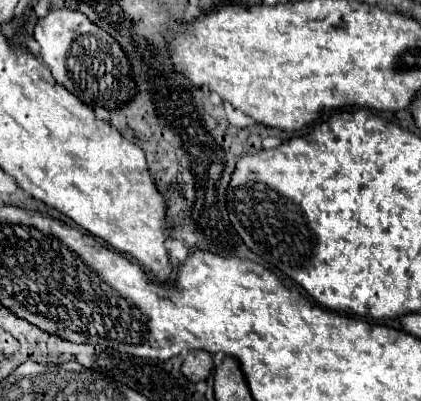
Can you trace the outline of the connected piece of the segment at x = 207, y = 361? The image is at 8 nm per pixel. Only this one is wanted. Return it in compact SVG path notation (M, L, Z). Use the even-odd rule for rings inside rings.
M191 350L185 356L185 362L181 366L181 372L191 380L191 382L199 382L205 380L213 370L213 356L209 352L203 350Z

